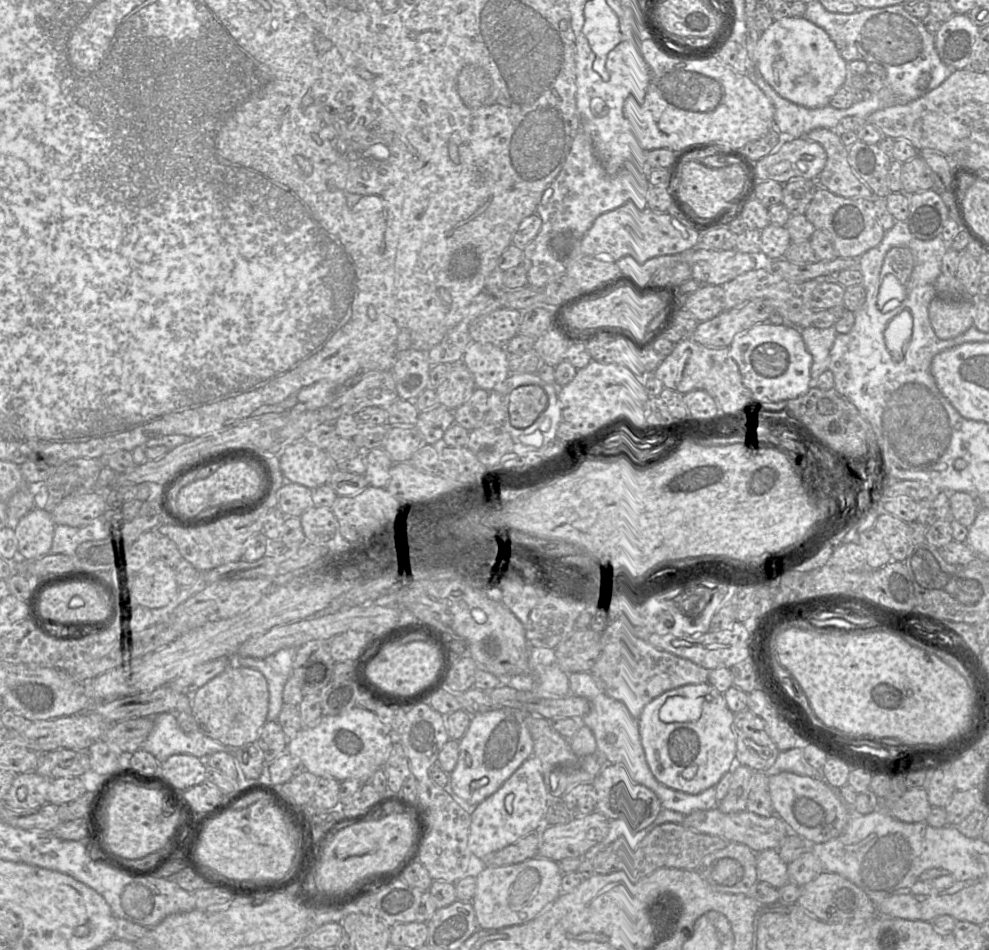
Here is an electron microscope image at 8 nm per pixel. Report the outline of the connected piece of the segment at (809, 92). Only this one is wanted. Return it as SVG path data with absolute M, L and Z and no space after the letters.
M804 17L774 21L761 33L753 50L753 65L783 98L807 108L829 105L846 80L847 62L822 28Z

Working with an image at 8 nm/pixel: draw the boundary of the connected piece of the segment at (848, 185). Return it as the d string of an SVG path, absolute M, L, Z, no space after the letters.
M818 128L810 131L803 138L819 143L826 151L825 167L816 178L820 187L844 198L873 198L875 196L872 190L852 171L848 162L848 147L842 143L840 135L831 129Z

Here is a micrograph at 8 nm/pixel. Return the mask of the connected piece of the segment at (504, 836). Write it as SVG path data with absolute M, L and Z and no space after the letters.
M532 755L497 791L474 807L468 837L469 850L478 859L484 859L529 833L542 829L549 799L540 761Z

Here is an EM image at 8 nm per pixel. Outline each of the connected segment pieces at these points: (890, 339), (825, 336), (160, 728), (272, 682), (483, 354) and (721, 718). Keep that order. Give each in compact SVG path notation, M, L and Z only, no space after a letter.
M904 310L891 319L884 331L886 347L897 361L904 357L911 338L912 327L913 318L908 311Z
M810 326L801 329L801 336L812 356L811 378L815 387L818 377L829 369L830 350L838 333L834 326L820 329Z
M169 712L159 714L153 720L153 729L141 749L151 753L160 763L173 755L204 758L218 751L230 752L228 747L204 732L183 732L176 717Z
M283 648L265 658L233 657L231 662L262 673L268 683L269 710L267 721L277 721L283 702L284 686L292 672L297 648Z
M472 342L461 362L472 374L477 388L486 391L497 387L511 374L505 348L488 343Z
M709 683L681 686L648 703L638 718L638 725L645 758L655 778L669 788L689 794L697 794L715 786L736 765L734 716L726 704L724 693Z

